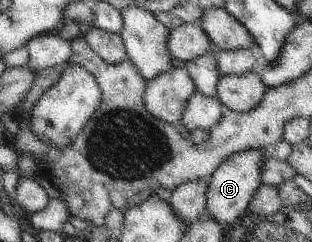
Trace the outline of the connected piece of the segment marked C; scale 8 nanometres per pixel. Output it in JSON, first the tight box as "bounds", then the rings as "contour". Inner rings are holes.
{"bounds":[205,148,272,226],"contour":[[[270,148],[243,150],[226,158],[208,179],[205,216],[212,217],[220,226],[235,226],[248,213],[250,201],[263,184],[261,178],[267,154],[272,154]]]}

